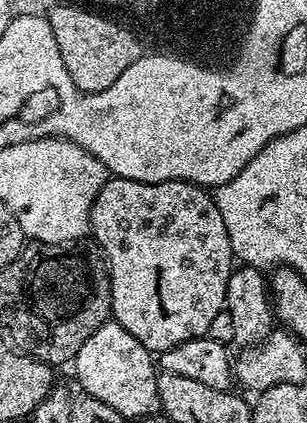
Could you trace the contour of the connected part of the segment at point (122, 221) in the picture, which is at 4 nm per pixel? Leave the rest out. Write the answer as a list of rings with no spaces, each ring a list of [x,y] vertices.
[[[109,176],[94,199],[88,223],[91,240],[100,246],[100,251],[103,253],[105,261],[108,262],[108,274],[112,284],[112,317],[119,325],[126,327],[126,331],[130,331],[130,335],[134,335],[134,339],[138,339],[138,343],[142,343],[142,347],[146,347],[149,353],[159,355],[170,351],[170,347],[178,347],[178,343],[186,343],[195,337],[205,336],[214,315],[225,312],[226,283],[230,283],[234,258],[230,247],[230,235],[226,231],[226,223],[222,223],[222,211],[218,211],[215,196],[207,188],[191,185],[188,181],[144,183]]]

